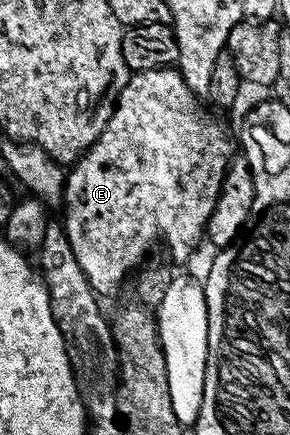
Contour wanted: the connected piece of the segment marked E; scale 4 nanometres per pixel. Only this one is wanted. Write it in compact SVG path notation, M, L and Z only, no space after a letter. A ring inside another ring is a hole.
M169 67L167 69L151 69L145 73L132 73L123 82L123 85L124 90L121 91L120 98L116 101L116 110L109 115L108 122L103 122L100 134L96 136L96 141L92 146L84 152L79 161L67 170L64 182L64 199L62 202L64 234L68 237L70 251L74 251L74 259L78 259L78 267L82 267L90 287L96 293L97 298L100 299L114 296L123 287L128 272L131 269L136 271L141 268L142 262L149 256L149 254L147 255L148 248L159 237L164 240L165 247L172 252L173 258L171 257L171 260L173 262L184 261L191 255L192 248L199 243L200 237L202 241L205 236L208 228L208 217L214 211L216 196L220 194L220 184L225 171L228 169L228 163L234 156L232 141L228 138L227 131L200 106L201 98L193 93L191 87L184 82L184 77L180 74L179 68Z

